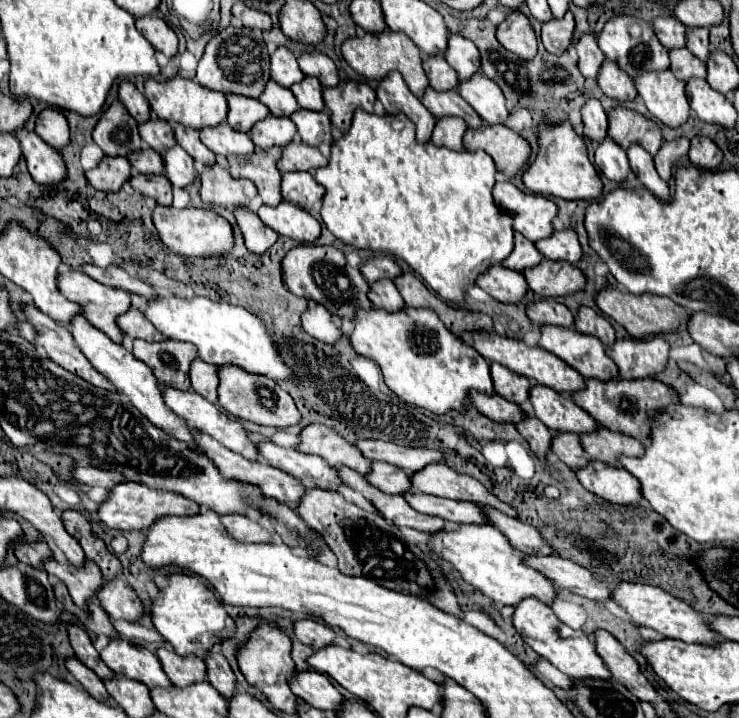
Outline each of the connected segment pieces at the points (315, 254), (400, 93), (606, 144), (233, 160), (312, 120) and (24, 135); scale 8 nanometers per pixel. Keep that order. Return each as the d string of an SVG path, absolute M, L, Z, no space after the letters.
M302 244L302 246L292 248L288 256L284 256L282 260L282 278L290 292L306 300L316 300L324 304L330 312L334 312L340 318L344 318L346 304L354 308L366 308L366 310L372 306L372 302L366 296L368 282L364 280L358 268L348 266L344 254L334 246Z
M390 72L384 76L382 82L378 82L378 100L384 104L384 110L388 114L400 114L404 112L416 126L416 136L420 142L428 142L430 134L434 130L436 118L424 104L408 90L404 84L404 78L398 72Z
M610 136L600 140L594 160L596 160L596 166L600 166L602 174L614 182L624 182L630 172L626 152Z
M256 148L252 156L228 156L230 174L234 178L252 180L262 202L268 206L276 206L282 202L280 172L276 168L280 154L282 154L280 148L268 148L268 150Z
M300 108L290 118L296 124L298 134L304 144L320 146L320 142L332 142L330 138L332 122L326 112L312 112L312 110Z
M26 128L16 132L22 146L22 156L28 164L28 172L38 184L56 184L66 178L66 164L56 148L46 144L36 132Z

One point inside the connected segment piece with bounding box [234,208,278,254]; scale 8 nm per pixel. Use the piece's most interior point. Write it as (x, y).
(258, 237)

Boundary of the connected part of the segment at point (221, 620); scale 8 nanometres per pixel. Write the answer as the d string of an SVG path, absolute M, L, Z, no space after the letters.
M184 572L168 574L166 586L158 590L158 596L152 600L152 606L150 606L154 628L182 656L196 654L204 658L206 652L212 648L212 638L222 640L234 634L234 620L226 614L224 606L216 600L212 590L204 582L206 582L204 578L184 574Z

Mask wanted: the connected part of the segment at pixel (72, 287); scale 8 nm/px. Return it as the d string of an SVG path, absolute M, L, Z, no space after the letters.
M72 270L72 272L68 272L68 274L60 274L60 278L58 278L58 288L60 288L60 292L62 292L64 296L68 296L68 300L74 300L74 302L78 302L78 304L84 308L84 316L86 316L86 320L88 320L94 328L98 328L100 332L104 332L112 342L122 344L124 334L120 332L118 324L116 324L116 318L130 308L130 300L128 300L130 294L128 294L126 290L108 288L108 286L104 286L104 284L100 284L100 282L96 282L96 280L92 280L88 274L78 272L78 270Z

